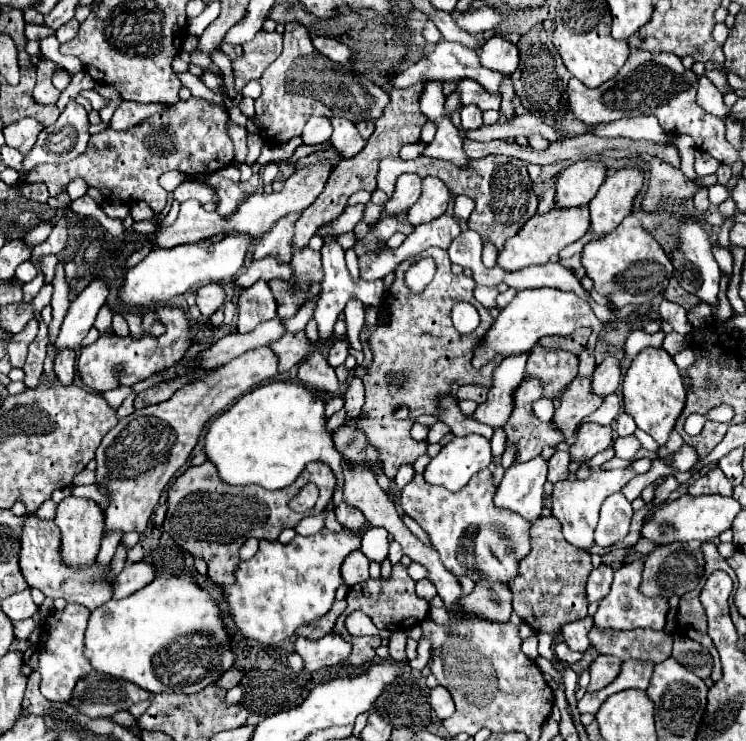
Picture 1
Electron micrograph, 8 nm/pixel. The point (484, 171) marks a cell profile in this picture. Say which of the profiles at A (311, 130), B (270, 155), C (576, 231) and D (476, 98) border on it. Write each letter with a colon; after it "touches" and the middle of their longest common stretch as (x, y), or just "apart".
A: apart
B: apart
C: touches (517, 231)
D: apart

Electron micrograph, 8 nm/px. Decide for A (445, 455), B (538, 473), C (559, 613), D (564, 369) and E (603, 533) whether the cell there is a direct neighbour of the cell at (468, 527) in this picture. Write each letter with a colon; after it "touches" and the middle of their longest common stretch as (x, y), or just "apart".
A: touches (447, 489)
B: touches (507, 509)
C: touches (525, 555)
D: apart
E: apart

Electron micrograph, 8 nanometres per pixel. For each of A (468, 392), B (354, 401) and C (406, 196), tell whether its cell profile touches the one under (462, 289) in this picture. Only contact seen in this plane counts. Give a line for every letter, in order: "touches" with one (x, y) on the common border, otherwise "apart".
A: touches (475, 384)
B: touches (364, 393)
C: apart

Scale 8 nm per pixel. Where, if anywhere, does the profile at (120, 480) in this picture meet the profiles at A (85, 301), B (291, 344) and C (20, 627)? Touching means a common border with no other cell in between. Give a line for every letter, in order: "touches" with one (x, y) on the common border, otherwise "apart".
A: apart
B: touches (277, 357)
C: apart

